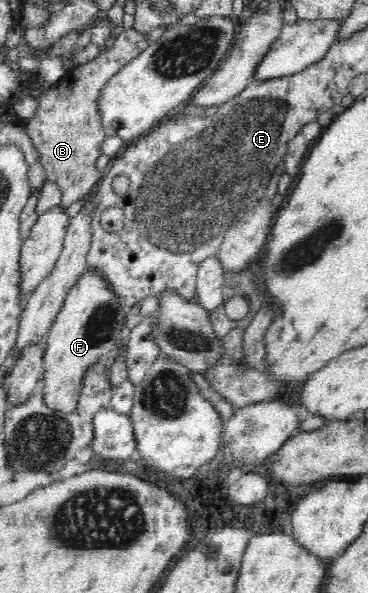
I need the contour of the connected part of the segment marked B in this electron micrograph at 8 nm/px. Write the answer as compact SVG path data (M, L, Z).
M124 29L109 50L103 50L93 60L66 72L38 100L35 116L27 122L26 127L35 147L39 149L46 179L57 183L61 189L61 209L66 210L81 198L87 199L94 192L102 172L95 165L101 155L98 144L105 138L98 121L100 116L96 98L99 89L110 76L132 58L139 56L147 46L149 41L145 35L135 29Z

